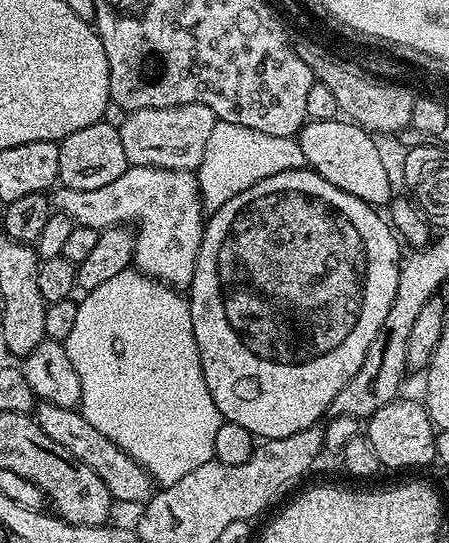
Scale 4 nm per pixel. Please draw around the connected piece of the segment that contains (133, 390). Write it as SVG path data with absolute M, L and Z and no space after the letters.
M138 270L123 271L109 282L98 286L93 294L84 295L79 309L75 312L75 321L67 332L65 343L69 362L73 362L73 370L77 370L77 378L81 378L81 398L79 408L85 410L87 420L92 426L97 426L105 438L117 442L125 454L129 454L151 476L156 485L166 486L185 478L189 470L197 470L197 466L205 466L205 462L215 459L215 443L217 442L217 430L225 423L223 415L217 410L213 402L213 394L209 394L209 386L205 386L205 374L201 370L201 358L197 350L197 338L193 334L193 322L191 321L191 306L186 299L183 300L178 291L168 288L167 285L155 280L151 276L145 276Z

